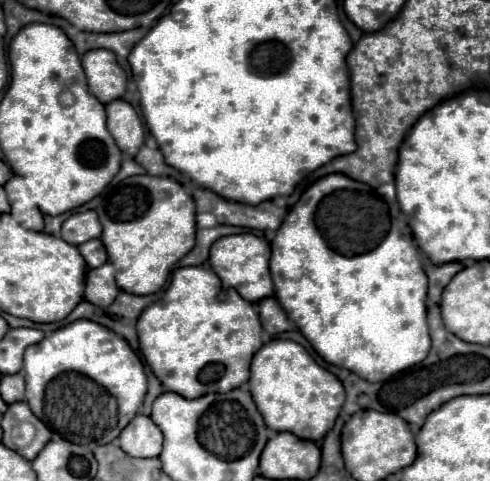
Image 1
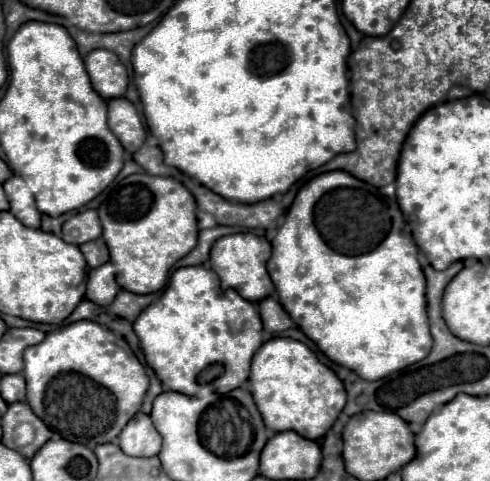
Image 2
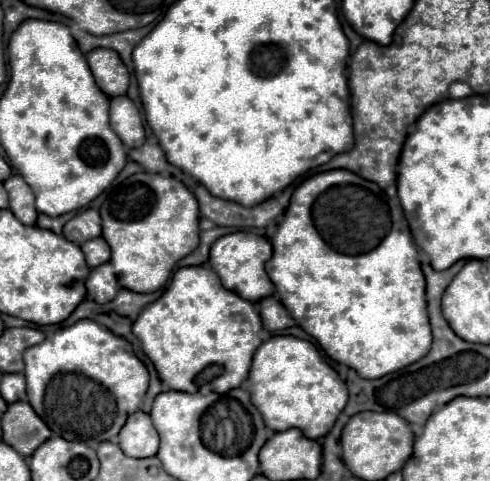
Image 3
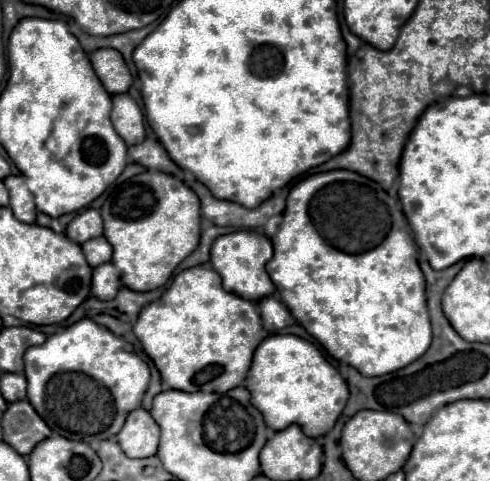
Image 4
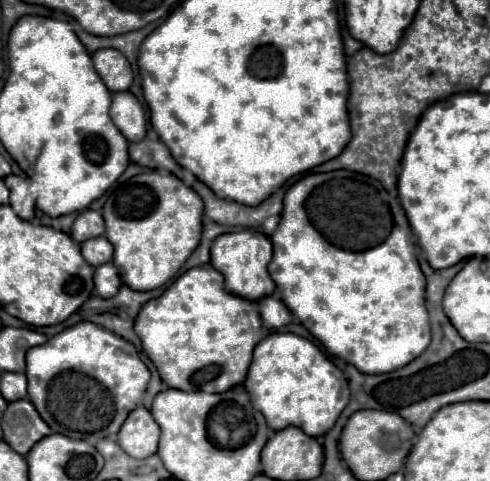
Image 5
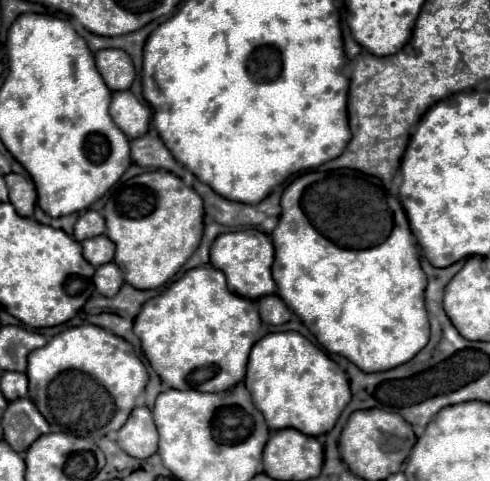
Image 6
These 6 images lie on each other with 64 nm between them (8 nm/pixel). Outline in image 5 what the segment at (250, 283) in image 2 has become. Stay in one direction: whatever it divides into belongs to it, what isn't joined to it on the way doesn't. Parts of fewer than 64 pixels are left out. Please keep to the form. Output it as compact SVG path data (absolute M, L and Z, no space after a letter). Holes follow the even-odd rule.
M240 230L232 234L222 234L214 240L210 250L210 264L224 276L224 286L228 292L246 298L246 300L260 300L274 292L272 278L268 276L268 260L272 260L272 242L268 236L256 230Z

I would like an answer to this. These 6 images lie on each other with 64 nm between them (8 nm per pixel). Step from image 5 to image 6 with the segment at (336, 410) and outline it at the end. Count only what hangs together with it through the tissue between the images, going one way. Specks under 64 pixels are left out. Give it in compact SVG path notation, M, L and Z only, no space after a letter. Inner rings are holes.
M274 332L266 334L260 342L254 344L248 360L246 372L246 388L252 394L252 402L266 418L268 428L282 430L282 428L296 428L308 436L322 436L332 430L340 412L350 402L350 388L348 378L340 370L340 366L330 360L322 350L318 350L308 338L298 332Z

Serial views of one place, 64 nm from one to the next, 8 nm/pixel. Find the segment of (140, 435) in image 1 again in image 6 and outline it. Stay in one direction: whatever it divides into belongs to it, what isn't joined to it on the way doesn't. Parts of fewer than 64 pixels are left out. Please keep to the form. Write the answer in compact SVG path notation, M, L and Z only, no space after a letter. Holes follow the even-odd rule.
M146 406L132 410L124 428L118 430L118 446L134 458L148 458L158 448L158 432Z

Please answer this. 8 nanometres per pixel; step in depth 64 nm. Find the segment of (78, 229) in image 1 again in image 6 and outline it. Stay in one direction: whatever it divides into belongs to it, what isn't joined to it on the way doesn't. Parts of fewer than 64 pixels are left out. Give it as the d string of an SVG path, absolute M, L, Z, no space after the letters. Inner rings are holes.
M86 210L80 214L78 222L74 224L74 238L78 242L82 242L86 238L94 238L94 236L104 234L104 230L106 230L104 218L96 210Z

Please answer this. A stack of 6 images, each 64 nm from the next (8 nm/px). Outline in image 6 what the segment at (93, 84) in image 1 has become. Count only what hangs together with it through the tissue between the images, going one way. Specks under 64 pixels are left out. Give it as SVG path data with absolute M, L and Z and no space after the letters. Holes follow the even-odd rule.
M100 50L94 54L96 68L110 90L128 90L134 80L134 66L124 50Z

